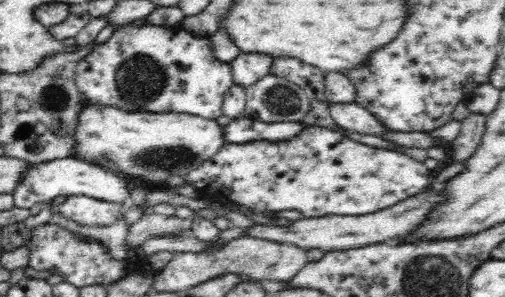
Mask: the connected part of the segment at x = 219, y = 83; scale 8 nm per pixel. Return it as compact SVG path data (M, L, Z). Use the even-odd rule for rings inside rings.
M134 23L114 29L107 41L96 46L77 65L75 85L92 104L115 107L130 112L190 114L216 120L223 114L224 94L234 84L230 63L220 61L211 47L208 36L198 36L182 26L158 26Z

